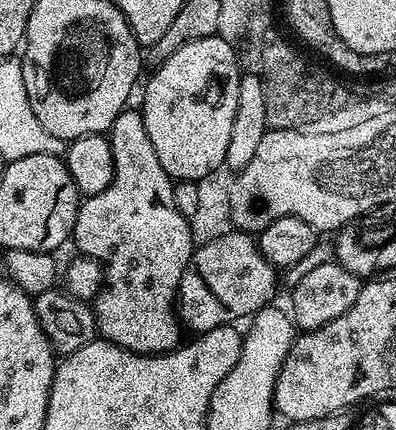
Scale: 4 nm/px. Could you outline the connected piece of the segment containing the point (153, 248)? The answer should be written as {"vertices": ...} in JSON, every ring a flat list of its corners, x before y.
{"vertices":[[124,108,119,113,117,120,111,125,109,131,109,141,113,152,113,180,109,188,100,194,92,194,82,199,75,229,73,231,73,242,79,245,80,255,95,258,103,265,103,285,99,287,98,294,93,299,93,311,95,313,95,328,98,337,104,342,111,342,115,346,120,346,122,350,131,350,135,354,167,354,180,345,179,330,181,322,177,317,177,295,179,293,179,281,183,275,183,269,189,264,193,241,191,242,191,226,188,215,177,212,177,204,173,204,173,179,167,175,165,168,161,168,161,160,157,160,157,152,153,152,153,144,145,132,145,120,138,109]]}

